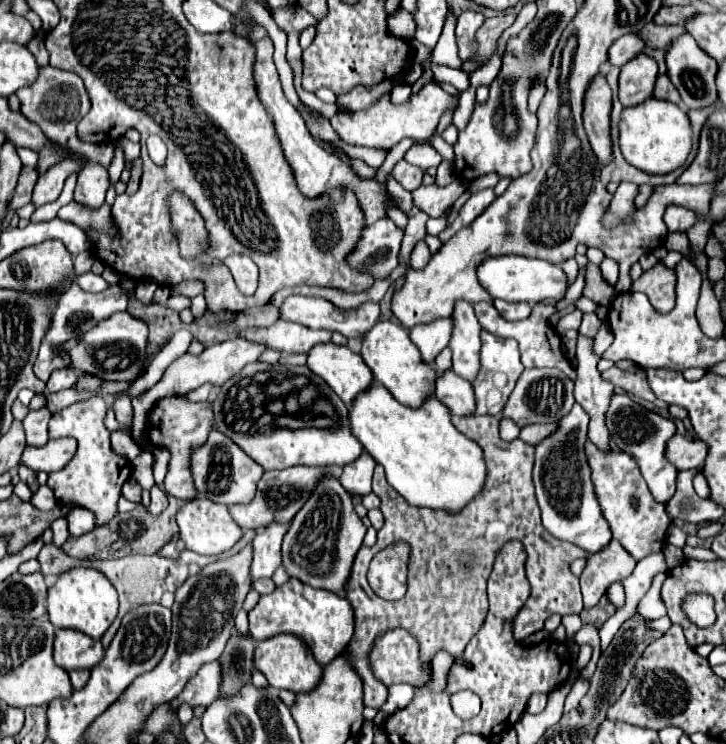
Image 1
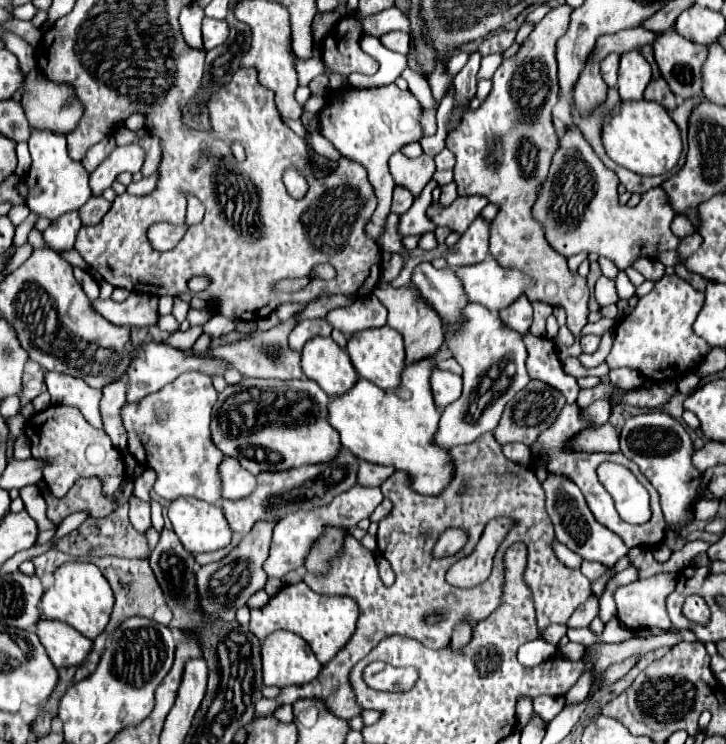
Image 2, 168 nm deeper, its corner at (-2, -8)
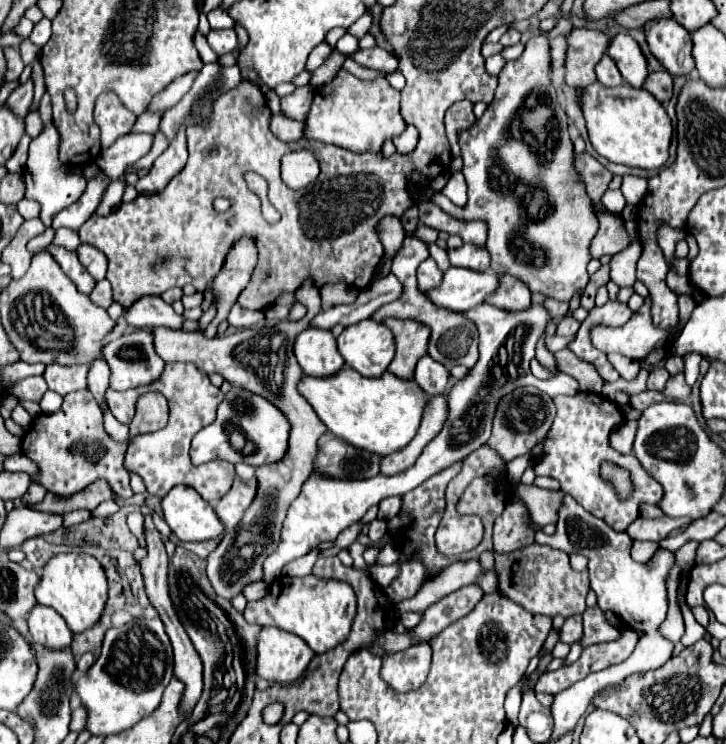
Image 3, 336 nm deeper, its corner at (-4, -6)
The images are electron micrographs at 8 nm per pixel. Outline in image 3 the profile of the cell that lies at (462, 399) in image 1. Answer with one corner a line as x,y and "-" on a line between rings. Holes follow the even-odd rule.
426,354
418,360
414,380
426,392
426,396
436,396
436,394
448,392
450,372
440,362
436,362
430,354

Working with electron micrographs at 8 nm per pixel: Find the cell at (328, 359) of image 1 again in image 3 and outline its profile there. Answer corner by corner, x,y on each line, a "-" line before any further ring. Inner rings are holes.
316,326
298,334
294,342
294,354
302,370
310,376
332,376
344,366
332,332

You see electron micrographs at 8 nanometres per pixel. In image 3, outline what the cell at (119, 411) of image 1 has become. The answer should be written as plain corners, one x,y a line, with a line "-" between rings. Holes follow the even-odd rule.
104,358
94,360
88,370
88,390
100,404
104,402
104,392
108,390
108,378
110,378
110,370

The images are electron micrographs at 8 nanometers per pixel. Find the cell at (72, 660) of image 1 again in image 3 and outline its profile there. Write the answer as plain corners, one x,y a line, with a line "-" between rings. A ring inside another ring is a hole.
36,604
28,614
28,632
38,646
50,646
54,650
70,648
72,632
68,630
64,618
42,604

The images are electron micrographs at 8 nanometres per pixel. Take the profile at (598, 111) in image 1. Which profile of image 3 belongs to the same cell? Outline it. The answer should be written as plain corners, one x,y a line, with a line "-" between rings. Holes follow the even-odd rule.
572,30
566,50
566,84
572,88
584,88
596,82
594,66
604,56
610,38
598,30

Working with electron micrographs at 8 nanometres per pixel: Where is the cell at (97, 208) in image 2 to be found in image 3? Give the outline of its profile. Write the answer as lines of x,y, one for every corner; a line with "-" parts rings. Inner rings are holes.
124,178
114,180
114,182
108,186
108,190
106,190
106,194
104,194
104,198
102,198
102,202
100,202
100,206
98,206
96,214
100,214
100,216
108,216
110,212
114,212
114,210
122,204
124,188
126,188

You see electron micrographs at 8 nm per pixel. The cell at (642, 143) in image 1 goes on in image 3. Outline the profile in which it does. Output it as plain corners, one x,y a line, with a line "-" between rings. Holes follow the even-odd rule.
594,82
580,88
580,106
586,118
590,142
600,156
616,164
644,170
658,170
668,160
672,124
662,104
646,90
632,88
630,84
606,88
600,82

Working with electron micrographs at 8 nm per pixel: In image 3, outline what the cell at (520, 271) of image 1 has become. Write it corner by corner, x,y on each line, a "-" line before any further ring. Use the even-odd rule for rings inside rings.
450,266
444,272
442,282
426,292
426,298
440,308
466,312
472,306
482,304
484,298
496,290
496,282
498,276
492,272
476,274
474,270

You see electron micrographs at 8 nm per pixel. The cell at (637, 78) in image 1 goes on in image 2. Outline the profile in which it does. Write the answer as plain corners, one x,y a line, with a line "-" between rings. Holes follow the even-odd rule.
638,50
622,54
618,70
618,92
624,102
642,100
650,80
652,80
650,64

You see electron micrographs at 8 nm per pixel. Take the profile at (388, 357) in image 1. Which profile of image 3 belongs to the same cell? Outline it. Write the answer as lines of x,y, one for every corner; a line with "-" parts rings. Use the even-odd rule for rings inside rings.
372,318
360,320
352,326
346,326
344,332
338,336
338,350
350,368
356,368
364,376
378,378
380,374
386,372
388,364
394,358
394,338
392,338
392,332
384,324
380,324

